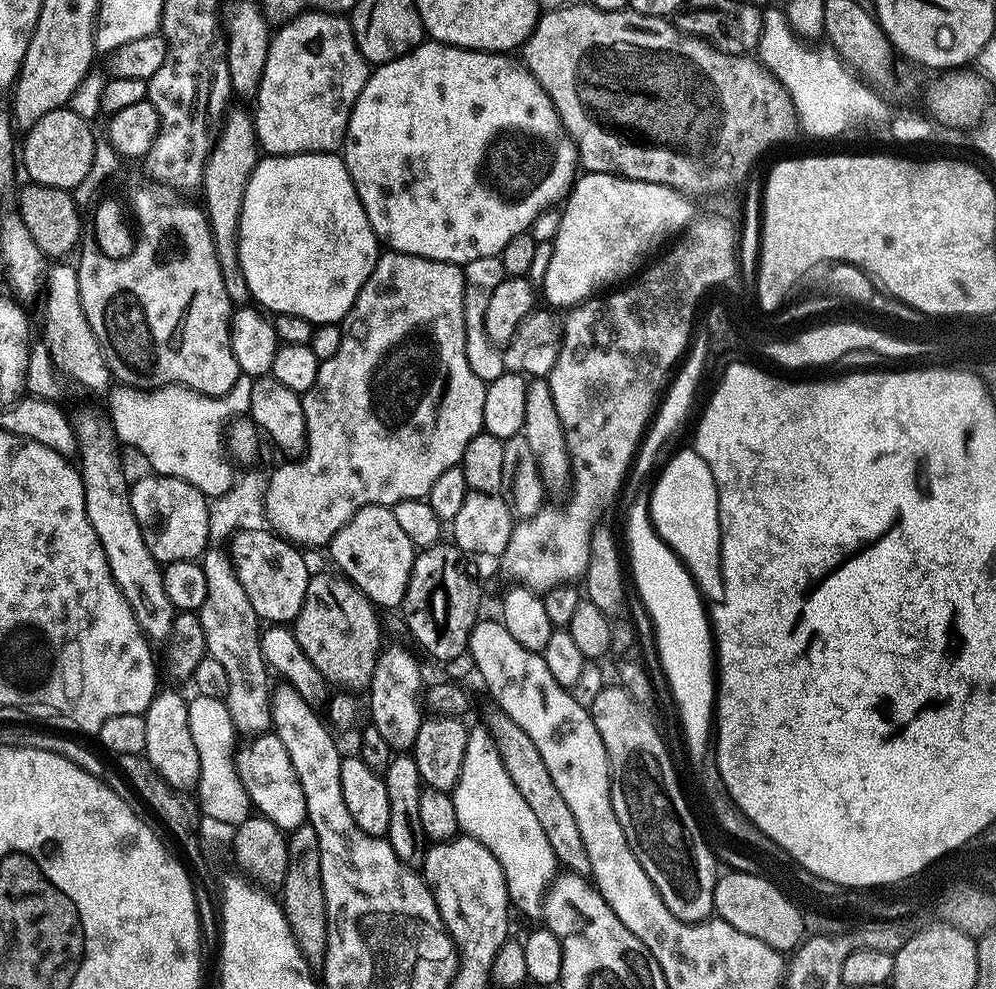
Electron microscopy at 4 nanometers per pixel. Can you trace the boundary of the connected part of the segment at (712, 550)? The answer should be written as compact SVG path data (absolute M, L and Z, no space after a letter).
M694 448L680 451L664 468L648 502L649 519L661 540L681 560L701 597L712 604L725 600L720 568L721 532L717 488L705 460Z

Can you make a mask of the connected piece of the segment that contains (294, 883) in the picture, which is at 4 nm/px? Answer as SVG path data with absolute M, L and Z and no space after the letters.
M305 823L287 837L288 861L282 885L284 917L298 942L298 950L306 958L309 969L320 970L328 953L328 911L322 890L322 862L318 850L318 834Z

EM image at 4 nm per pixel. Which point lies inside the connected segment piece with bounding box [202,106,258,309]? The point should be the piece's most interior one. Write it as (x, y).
(228, 170)

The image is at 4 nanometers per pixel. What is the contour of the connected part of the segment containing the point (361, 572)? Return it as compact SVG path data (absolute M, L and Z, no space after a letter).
M371 504L359 508L352 517L332 535L326 545L327 555L341 568L343 575L367 596L377 609L399 609L404 603L406 586L410 582L412 563L416 561L417 549L398 527L391 507Z

